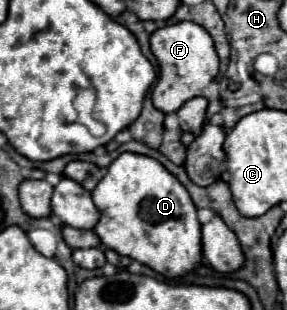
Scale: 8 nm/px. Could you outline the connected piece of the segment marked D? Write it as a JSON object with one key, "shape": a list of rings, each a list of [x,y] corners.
{"shape":[[[125,152],[111,162],[107,174],[99,180],[91,198],[97,208],[101,208],[101,216],[93,228],[105,248],[115,250],[121,256],[129,256],[149,266],[151,270],[177,278],[191,272],[201,262],[201,224],[197,220],[197,208],[189,198],[189,192],[177,182],[177,178],[155,158]]]}

